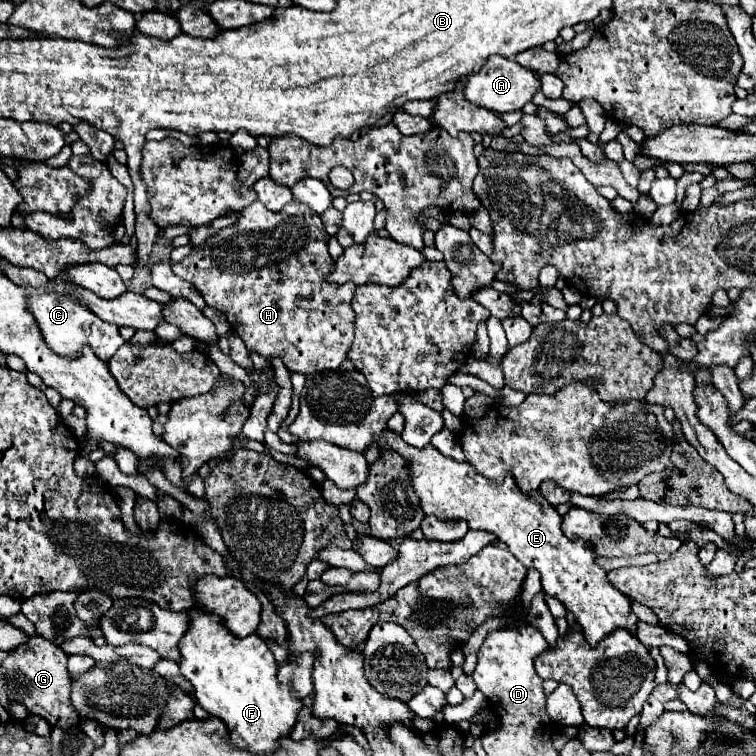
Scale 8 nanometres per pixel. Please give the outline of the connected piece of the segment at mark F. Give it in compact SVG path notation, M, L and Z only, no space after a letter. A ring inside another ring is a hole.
M200 607L186 611L188 631L180 641L180 673L194 685L194 697L198 705L212 717L226 723L230 741L236 747L268 755L276 749L282 737L288 737L294 729L296 715L302 701L290 687L280 687L276 681L278 665L266 641L256 633L244 639L228 631L224 621L216 613L208 613Z

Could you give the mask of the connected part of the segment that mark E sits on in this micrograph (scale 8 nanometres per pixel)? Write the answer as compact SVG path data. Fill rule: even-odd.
M386 433L384 439L380 439L382 449L394 449L400 455L406 455L406 459L412 463L412 479L414 479L414 491L418 491L420 503L422 503L422 511L426 515L434 515L442 521L466 521L470 529L474 531L488 531L494 533L502 543L508 545L508 551L522 561L522 565L526 569L536 569L542 577L542 589L550 595L556 597L564 603L564 607L576 617L576 621L580 623L586 641L596 647L602 639L606 639L608 635L612 635L616 629L628 629L632 635L636 635L636 623L638 617L632 613L632 603L626 595L622 595L618 589L614 589L614 585L608 581L606 571L596 565L594 561L594 551L590 549L588 543L582 543L582 539L566 539L566 535L562 535L560 523L562 517L556 513L554 507L550 507L550 503L546 503L546 499L542 499L542 495L538 491L530 491L524 493L516 487L512 475L506 475L504 483L494 483L482 475L478 475L474 471L474 467L470 467L470 463L458 463L450 457L444 457L438 449L434 449L432 445L426 445L424 449L416 449L406 445L400 435L396 433Z

